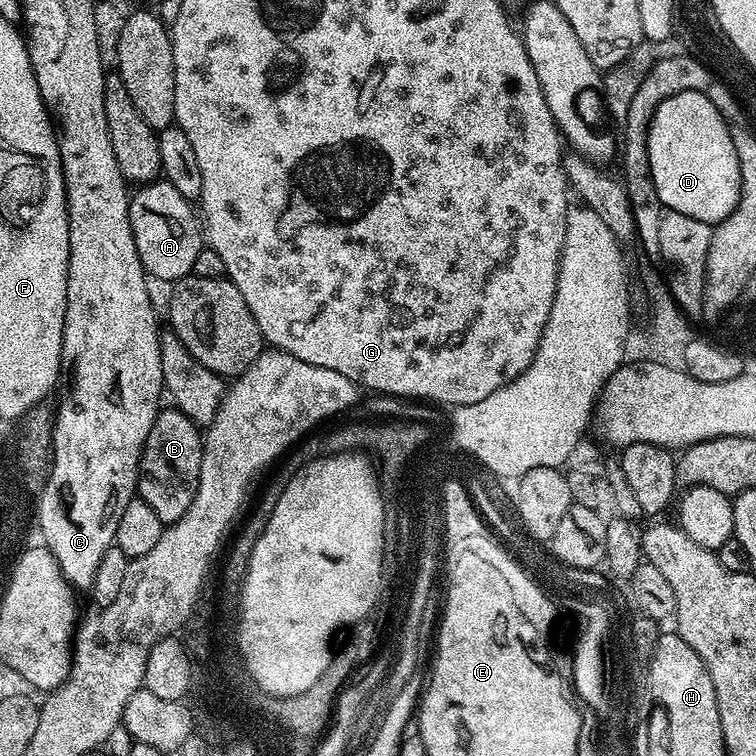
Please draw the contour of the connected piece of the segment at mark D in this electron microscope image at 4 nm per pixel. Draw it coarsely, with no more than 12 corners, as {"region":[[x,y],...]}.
{"region":[[706,94],[648,127],[664,208],[713,226],[737,211],[742,156]]}

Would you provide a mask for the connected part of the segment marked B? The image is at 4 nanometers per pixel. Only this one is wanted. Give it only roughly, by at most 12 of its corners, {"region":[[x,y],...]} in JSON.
{"region":[[175,406],[140,455],[139,499],[165,526],[196,497],[205,445]]}

